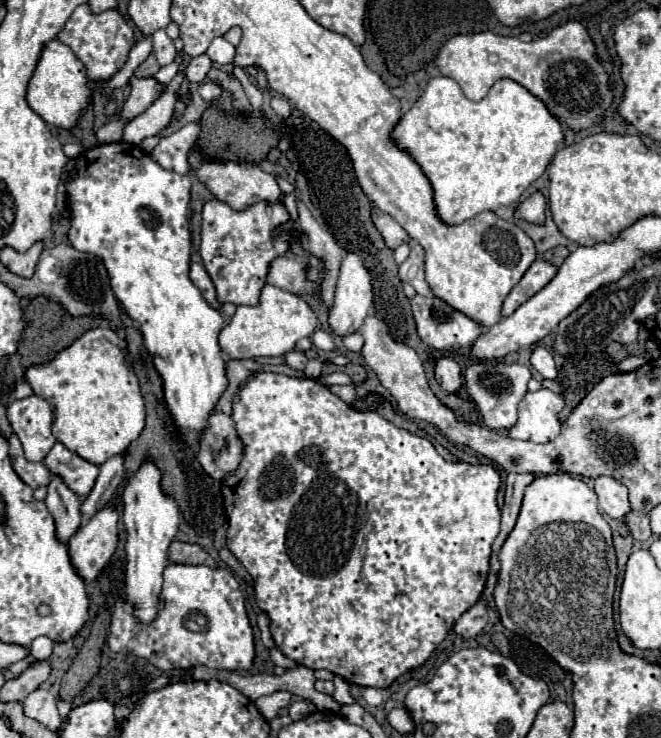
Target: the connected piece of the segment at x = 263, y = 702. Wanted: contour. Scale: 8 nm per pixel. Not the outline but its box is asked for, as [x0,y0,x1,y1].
[255,692,291,720]

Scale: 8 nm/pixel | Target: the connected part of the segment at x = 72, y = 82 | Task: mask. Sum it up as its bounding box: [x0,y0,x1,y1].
[27,40,93,130]

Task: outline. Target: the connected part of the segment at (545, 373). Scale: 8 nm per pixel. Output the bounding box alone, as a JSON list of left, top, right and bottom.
[531,346,557,380]

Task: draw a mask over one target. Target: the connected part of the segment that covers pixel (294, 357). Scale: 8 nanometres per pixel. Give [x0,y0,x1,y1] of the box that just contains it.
[285,350,307,370]

